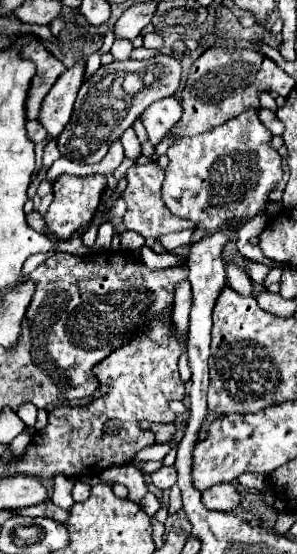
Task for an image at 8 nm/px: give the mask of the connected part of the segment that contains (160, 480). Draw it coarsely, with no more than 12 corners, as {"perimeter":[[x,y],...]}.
{"perimeter":[[174,466],[152,472],[156,488],[170,490],[176,484]]}

